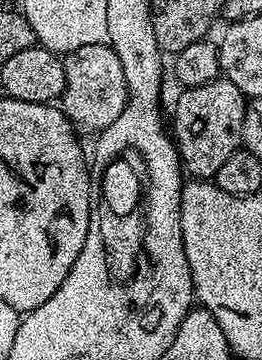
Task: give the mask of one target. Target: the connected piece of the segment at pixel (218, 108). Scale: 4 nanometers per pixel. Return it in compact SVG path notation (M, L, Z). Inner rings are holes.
M223 76L210 80L210 84L190 86L176 102L176 111L170 118L170 134L185 171L193 179L215 179L218 168L238 149L244 137L244 93L230 79Z

